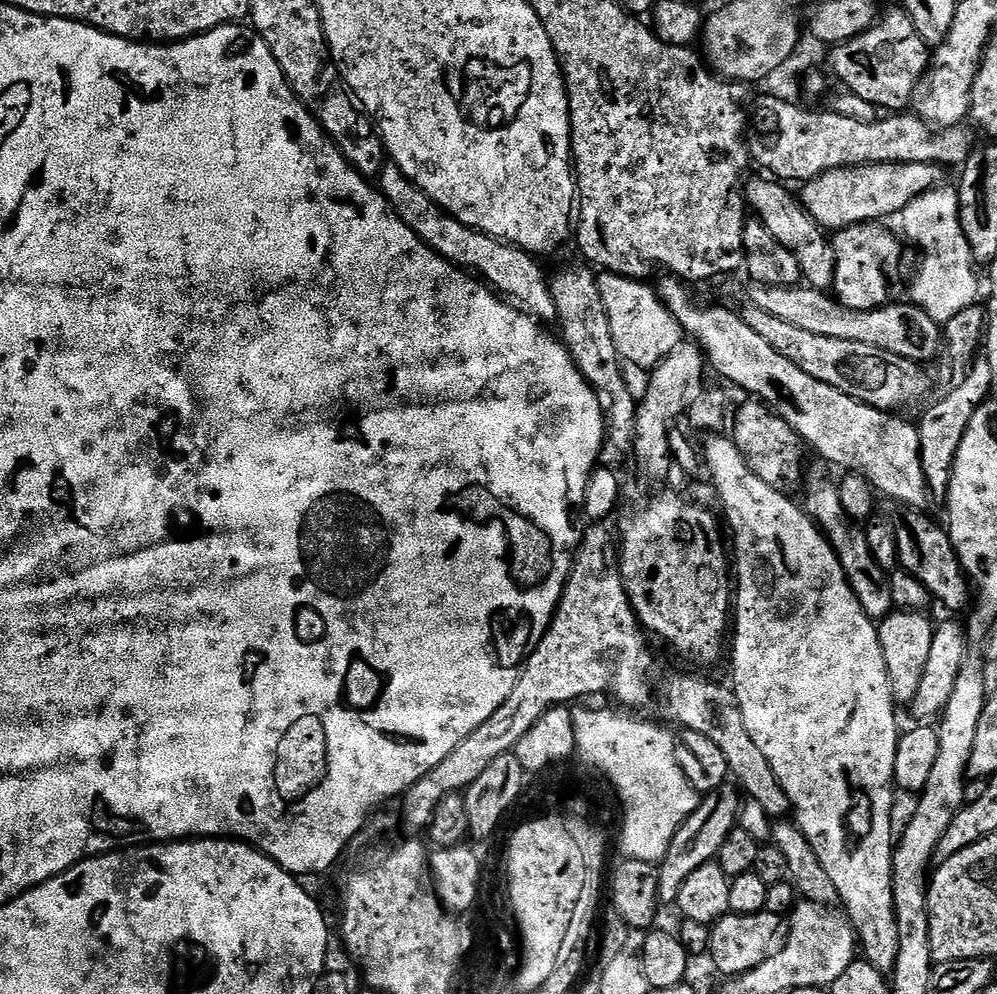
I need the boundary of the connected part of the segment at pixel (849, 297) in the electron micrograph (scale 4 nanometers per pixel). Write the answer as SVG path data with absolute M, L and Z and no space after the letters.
M880 222L855 224L839 229L831 237L836 269L834 270L834 296L844 308L859 312L873 312L889 303L888 275L900 256L900 244L892 232L884 229Z

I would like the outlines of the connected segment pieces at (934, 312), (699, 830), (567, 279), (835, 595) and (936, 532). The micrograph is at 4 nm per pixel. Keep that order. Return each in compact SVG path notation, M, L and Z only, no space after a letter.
M948 187L924 192L900 214L905 234L923 252L924 264L912 284L911 301L939 324L975 305L978 294L977 267L961 226L958 191Z
M726 782L718 792L709 792L701 799L694 814L690 814L690 818L674 834L670 842L670 850L666 850L663 860L658 865L660 870L658 894L661 905L675 905L678 890L682 890L682 882L686 882L686 878L690 878L690 874L694 874L698 866L715 861L722 842L726 842L726 834L730 834L730 830L737 827L741 803L741 793L737 785L732 782Z
M580 262L577 268L568 268L550 280L558 325L564 331L563 343L572 355L572 361L580 367L580 373L596 392L598 402L604 411L606 440L616 448L631 449L636 435L637 397L632 397L624 372L620 369L622 359L611 333L610 318L602 293L597 284L597 273L587 263Z
M712 434L709 435L706 440L708 441L705 442L704 448L702 444L702 460L706 465L706 472L708 468L709 474L712 475L712 477L710 477L710 483L715 488L715 495L718 497L719 502L721 500L721 502L724 503L725 510L728 511L728 524L732 527L733 534L736 535L736 552L734 548L734 576L738 581L738 587L734 592L734 636L736 632L736 638L733 642L731 639L730 642L730 656L732 652L732 681L730 681L730 684L738 698L738 706L742 710L742 722L746 722L746 730L750 730L750 738L754 738L754 743L758 746L758 750L762 750L762 754L766 757L766 762L770 762L770 770L774 770L774 778L778 778L778 782L782 782L782 790L786 790L786 798L788 799L791 811L794 813L794 823L800 827L802 834L806 834L810 846L814 846L814 854L818 854L819 860L822 861L822 867L825 868L826 874L830 878L830 882L834 882L834 890L838 890L838 894L840 895L839 903L841 905L844 904L845 910L848 911L849 918L847 917L847 919L850 921L851 927L858 937L859 947L860 944L864 947L864 952L862 952L863 959L869 960L878 971L885 974L891 973L892 969L896 967L896 959L898 958L898 922L896 921L896 907L894 906L894 894L892 893L892 853L894 851L894 832L892 836L892 792L894 793L894 758L896 757L896 743L900 741L901 733L899 731L896 732L896 711L898 711L898 705L892 698L890 682L888 681L888 671L886 670L886 658L882 658L882 646L880 645L880 634L877 625L866 614L866 610L862 610L862 606L858 602L858 598L854 594L854 590L848 581L848 576L844 572L842 562L838 558L838 554L832 548L832 543L829 542L827 536L820 531L816 521L808 515L807 511L805 511L801 505L799 508L799 506L792 501L793 497L791 495L779 492L774 486L762 482L762 478L758 478L754 474L754 470L749 466L748 459L738 450L735 439L728 437L727 440L727 438L724 437L724 434Z
M904 510L901 513L900 521L895 521L894 524L896 536L900 540L900 568L918 578L918 582L926 586L937 605L940 603L942 607L949 608L952 611L949 613L960 614L956 612L967 606L968 599L970 604L974 592L968 577L964 574L964 567L960 565L952 539L941 525L939 528L930 517L924 516L928 514L923 511Z

